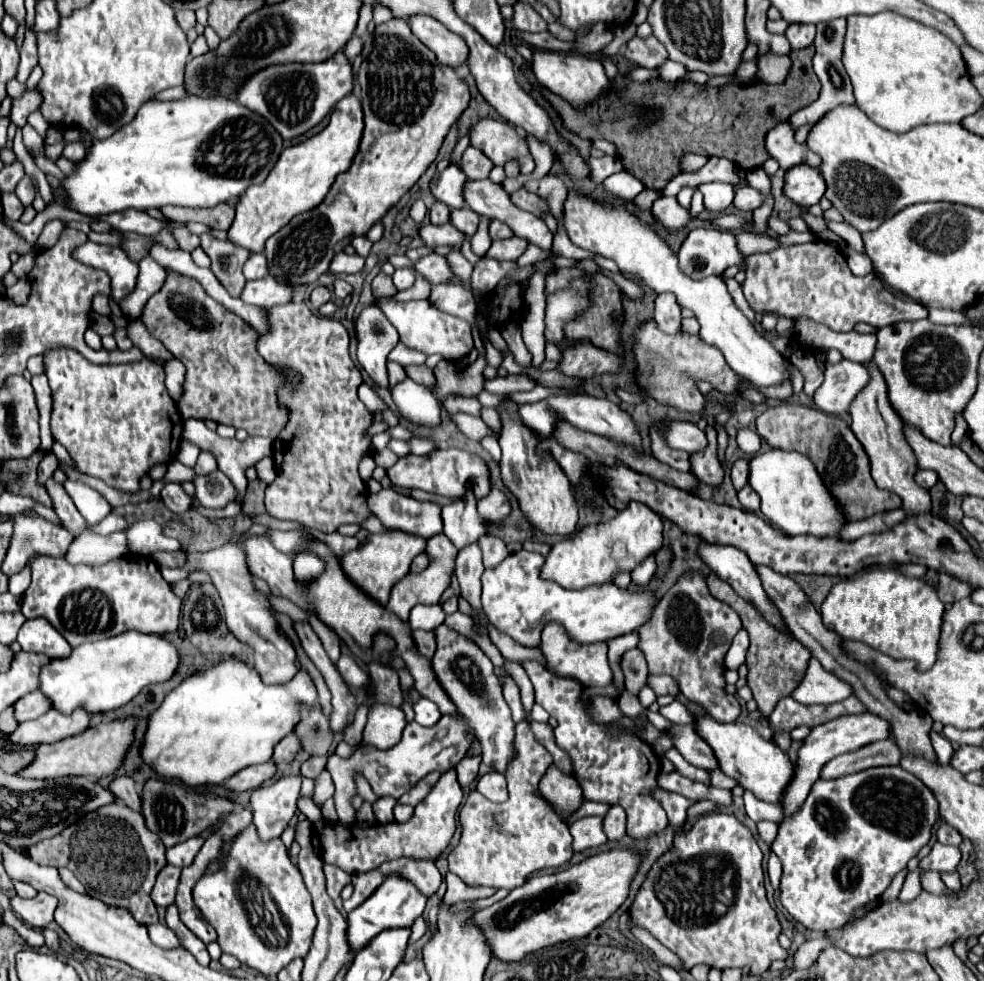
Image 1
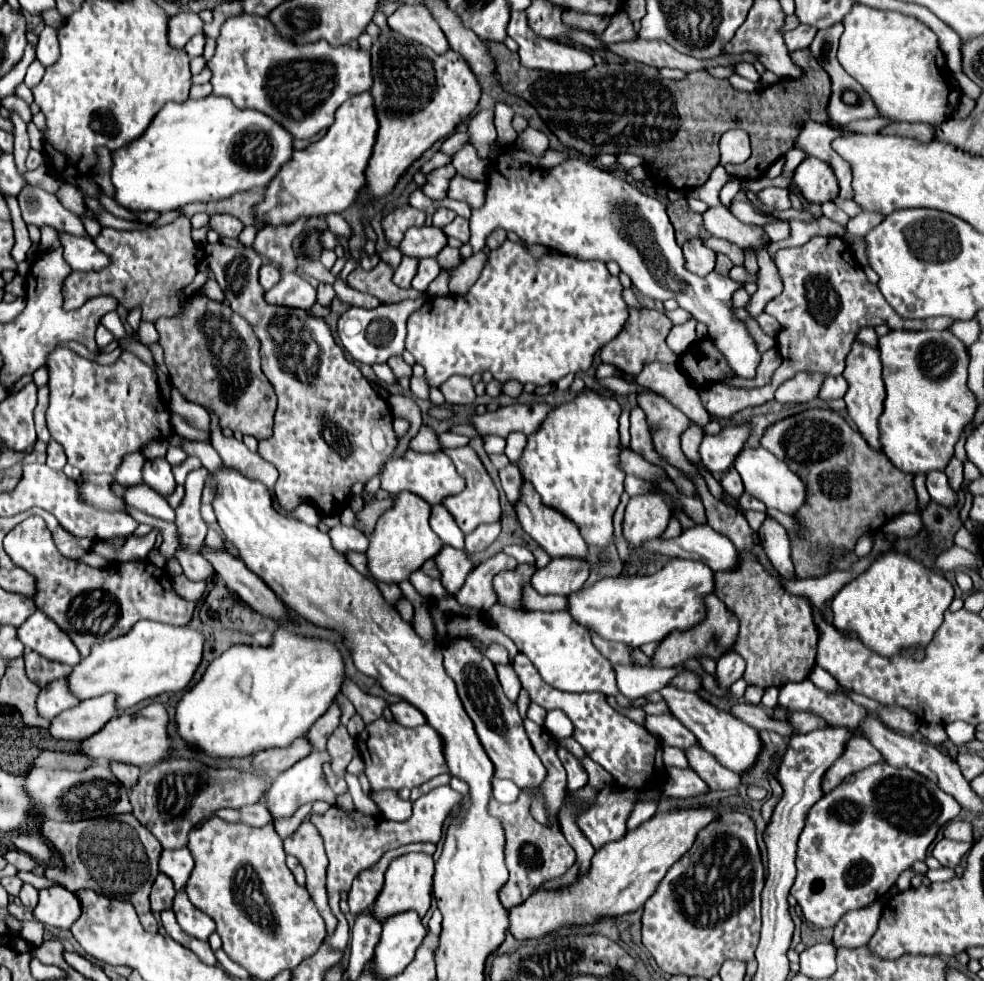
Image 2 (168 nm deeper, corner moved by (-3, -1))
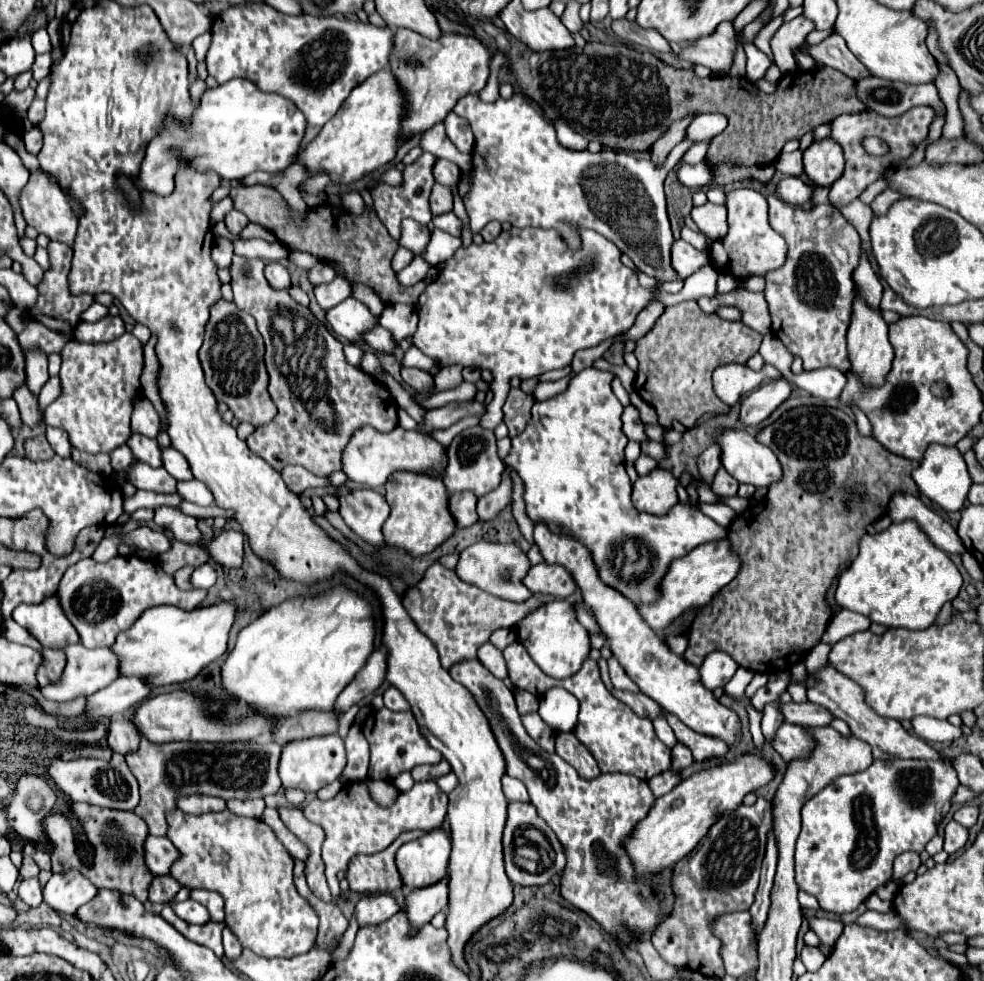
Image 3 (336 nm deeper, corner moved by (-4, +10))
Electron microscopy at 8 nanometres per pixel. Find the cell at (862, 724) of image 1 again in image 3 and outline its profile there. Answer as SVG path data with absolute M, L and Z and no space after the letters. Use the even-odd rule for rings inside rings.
M783 723L775 735L773 749L783 757L785 763L805 759L815 749L815 737L801 725Z

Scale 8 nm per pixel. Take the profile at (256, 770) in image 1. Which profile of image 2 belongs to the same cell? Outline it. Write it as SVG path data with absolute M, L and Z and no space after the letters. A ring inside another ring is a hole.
M306 736L298 738L294 744L282 748L282 750L260 750L254 760L252 766L256 770L264 770L264 772L284 772L290 766L294 766L298 760L302 760L304 756L308 756L314 750L314 746L310 744L310 740Z

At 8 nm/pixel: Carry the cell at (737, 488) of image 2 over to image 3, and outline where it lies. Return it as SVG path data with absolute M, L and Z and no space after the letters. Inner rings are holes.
M723 467L715 473L713 485L711 485L713 493L723 495L723 497L729 497L729 495L737 495L737 487L739 487L737 479L733 479L733 477L723 469Z

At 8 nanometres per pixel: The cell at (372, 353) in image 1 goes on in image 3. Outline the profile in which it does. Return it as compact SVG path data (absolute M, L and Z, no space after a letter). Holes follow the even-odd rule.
M349 297L327 311L327 321L339 337L351 343L365 343L367 331L379 325L379 315L373 315L365 303Z

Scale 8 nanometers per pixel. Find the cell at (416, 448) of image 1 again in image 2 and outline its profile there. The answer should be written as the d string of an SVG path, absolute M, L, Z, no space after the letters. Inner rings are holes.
M464 446L464 448L454 448L454 450L444 450L444 452L454 460L458 474L466 480L466 488L460 494L454 494L454 496L442 500L442 504L454 516L454 520L458 522L458 526L462 528L462 532L470 534L470 530L476 530L476 526L480 526L480 524L490 524L490 522L500 520L498 490L496 490L492 478L488 476L482 460L474 452L474 448L472 446Z

